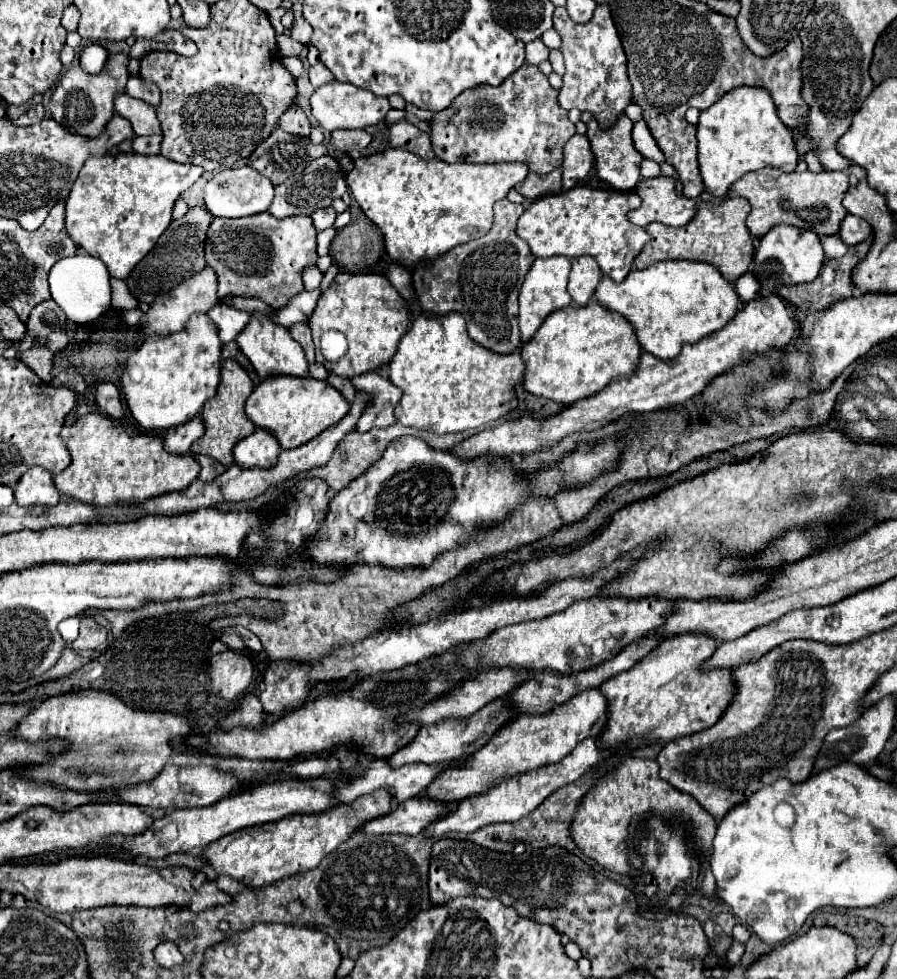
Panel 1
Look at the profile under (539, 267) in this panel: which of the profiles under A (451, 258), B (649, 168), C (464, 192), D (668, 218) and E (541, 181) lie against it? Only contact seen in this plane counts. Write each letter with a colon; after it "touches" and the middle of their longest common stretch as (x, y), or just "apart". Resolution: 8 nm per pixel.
A: touches (518, 302)
B: apart
C: apart
D: apart
E: apart

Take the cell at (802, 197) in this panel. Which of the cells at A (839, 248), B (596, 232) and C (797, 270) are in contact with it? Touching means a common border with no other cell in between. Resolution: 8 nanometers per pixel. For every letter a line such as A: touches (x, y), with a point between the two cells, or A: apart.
A: touches (828, 235)
B: apart
C: touches (793, 226)

